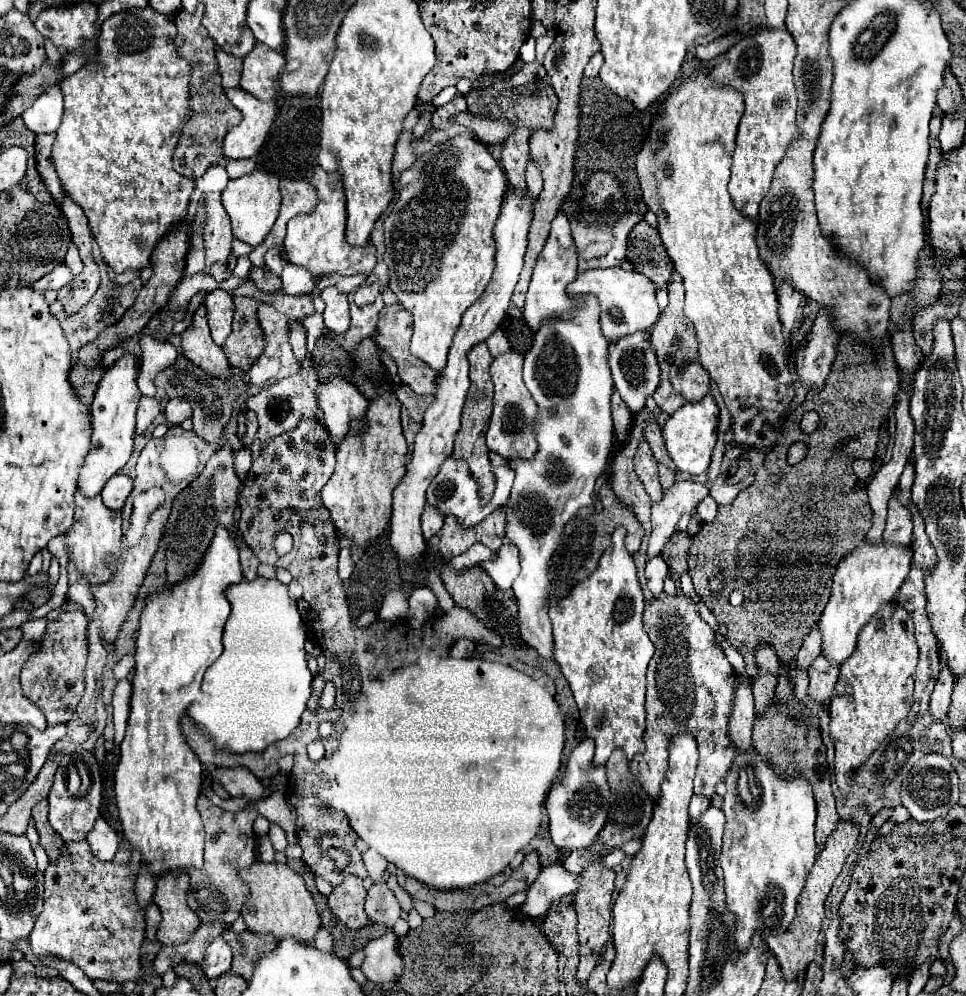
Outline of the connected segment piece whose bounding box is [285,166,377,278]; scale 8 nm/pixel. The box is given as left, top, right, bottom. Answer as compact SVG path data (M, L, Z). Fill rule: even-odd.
M319 166L313 172L311 178L319 202L313 214L291 218L287 224L287 238L285 238L285 254L287 260L299 266L305 266L311 270L313 276L323 276L329 272L337 272L343 276L353 276L353 274L371 274L377 258L375 258L375 246L365 244L365 246L351 246L345 238L345 222L347 222L347 212L345 212L345 196L343 190L335 182L327 182L327 172L321 170Z

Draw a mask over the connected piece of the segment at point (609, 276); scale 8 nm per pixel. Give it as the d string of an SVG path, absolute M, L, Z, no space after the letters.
M603 268L589 270L577 276L575 282L567 286L567 294L593 294L601 304L601 330L609 342L619 342L625 336L635 332L651 332L659 322L661 310L655 300L655 284L639 274L623 268Z

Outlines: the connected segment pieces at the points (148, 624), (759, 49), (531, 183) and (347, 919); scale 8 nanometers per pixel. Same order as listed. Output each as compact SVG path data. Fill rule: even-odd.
M217 526L195 574L167 590L149 594L141 612L131 712L115 772L115 800L125 838L141 852L155 876L175 868L203 866L205 832L195 808L203 768L181 734L179 718L203 696L203 674L223 652L221 634L229 618L223 590L241 580L235 538L227 528Z
M763 28L753 36L741 38L711 70L711 76L717 82L733 86L745 98L745 114L739 122L737 146L733 154L729 194L733 204L749 218L757 216L759 204L771 186L773 168L783 158L785 148L797 136L797 94L793 86L795 56L797 46L787 28Z
M529 160L529 164L527 164L527 188L529 188L529 194L533 200L541 192L541 184L543 184L543 178L539 174L539 168L535 166L533 160Z
M347 876L331 894L329 894L329 908L331 912L347 926L347 928L361 928L367 924L367 916L363 910L365 904L365 886L359 876Z

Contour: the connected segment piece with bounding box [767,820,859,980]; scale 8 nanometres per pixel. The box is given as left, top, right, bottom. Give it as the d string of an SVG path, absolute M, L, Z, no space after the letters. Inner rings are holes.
M841 820L837 826L835 826L835 832L831 834L831 838L827 838L823 850L817 854L815 858L815 864L813 868L809 870L809 876L807 876L807 882L805 882L805 888L797 900L797 914L795 914L795 920L791 922L791 926L779 934L779 936L769 936L767 938L767 946L769 950L775 954L781 970L783 970L783 976L789 978L789 980L795 980L799 978L805 968L809 966L809 962L815 958L815 946L817 946L817 934L821 930L821 922L823 922L823 916L825 916L825 898L835 882L835 878L839 876L841 868L843 868L843 862L847 858L847 854L851 852L851 848L855 846L857 842L857 836L859 836L859 826L851 820Z

